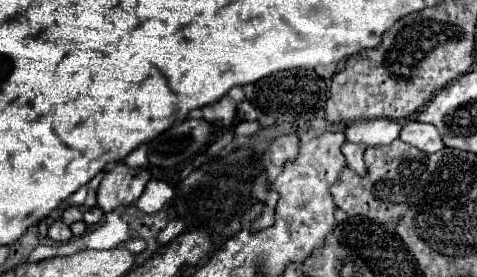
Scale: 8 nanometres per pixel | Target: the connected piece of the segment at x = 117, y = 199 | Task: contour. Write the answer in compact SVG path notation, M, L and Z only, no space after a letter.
M116 163L100 183L98 207L110 213L122 205L132 205L142 195L148 181L148 169L130 169L122 163Z

